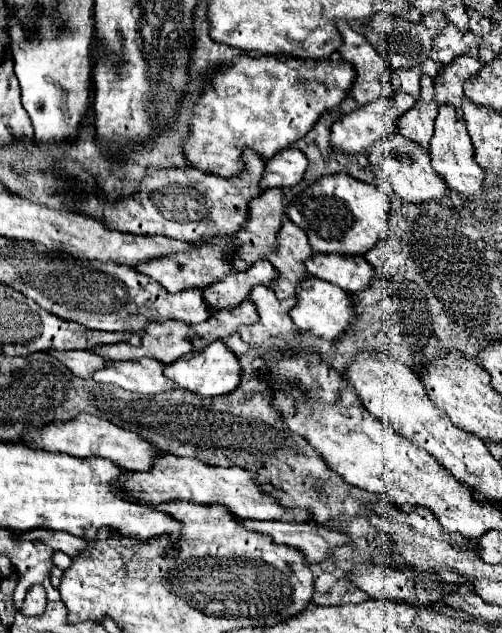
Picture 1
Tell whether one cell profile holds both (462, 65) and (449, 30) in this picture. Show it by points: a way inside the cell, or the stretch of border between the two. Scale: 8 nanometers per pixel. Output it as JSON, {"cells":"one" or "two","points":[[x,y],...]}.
{"cells":"two","points":[[442,65],[449,65],[449,62],[452,62],[453,58],[457,58],[458,55],[468,54],[473,58],[478,57]]}

